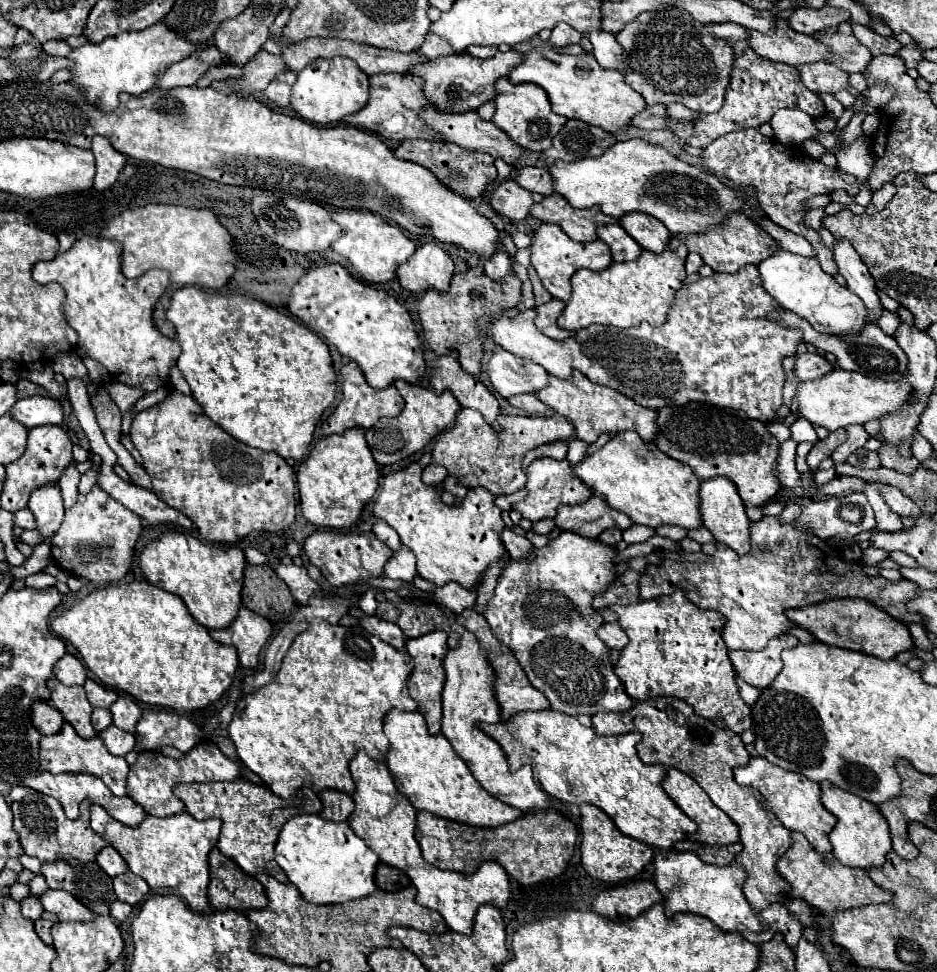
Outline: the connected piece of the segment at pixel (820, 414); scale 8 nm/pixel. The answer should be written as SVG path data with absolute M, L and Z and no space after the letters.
M835 369L823 377L801 381L797 387L797 405L799 413L813 425L821 425L829 431L859 423L865 425L869 419L881 419L887 411L895 411L903 399L907 399L907 385L903 381L881 381L865 377L863 373L851 373Z

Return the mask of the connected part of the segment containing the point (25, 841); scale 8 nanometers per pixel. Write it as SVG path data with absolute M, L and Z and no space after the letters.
M29 793L21 801L15 801L13 807L13 825L15 831L21 837L21 845L27 855L37 857L41 861L57 861L65 859L71 863L87 863L93 861L95 855L105 847L105 839L99 837L91 827L89 827L89 805L87 801L81 803L81 815L79 819L67 819L63 813L63 807L57 799L43 795L43 793Z

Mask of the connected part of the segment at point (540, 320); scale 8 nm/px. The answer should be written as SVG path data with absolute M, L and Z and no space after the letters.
M551 299L549 303L539 305L535 311L537 311L537 317L535 317L535 325L537 329L551 337L551 339L557 339L557 341L563 341L567 337L573 337L575 331L565 331L565 329L559 329L557 325L557 319L562 313L565 307L565 302L558 299Z

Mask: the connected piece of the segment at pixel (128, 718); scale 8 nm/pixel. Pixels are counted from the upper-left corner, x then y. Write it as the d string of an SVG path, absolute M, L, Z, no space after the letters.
M121 695L111 707L109 711L113 713L113 725L117 725L123 731L133 733L135 731L135 723L139 721L141 715L141 707L129 697L129 695Z

